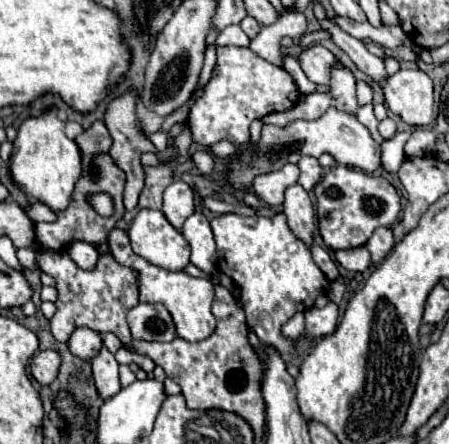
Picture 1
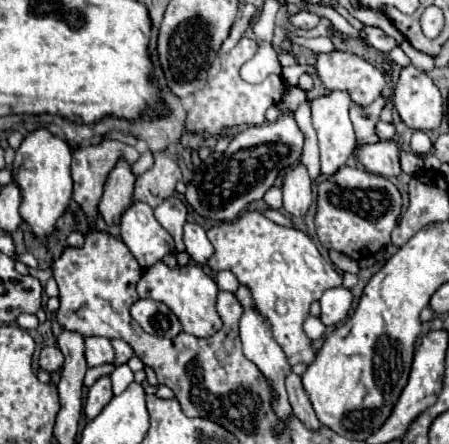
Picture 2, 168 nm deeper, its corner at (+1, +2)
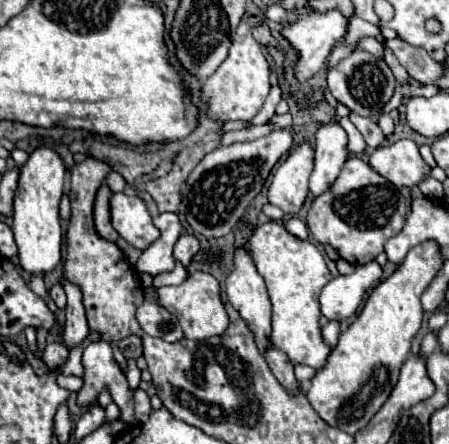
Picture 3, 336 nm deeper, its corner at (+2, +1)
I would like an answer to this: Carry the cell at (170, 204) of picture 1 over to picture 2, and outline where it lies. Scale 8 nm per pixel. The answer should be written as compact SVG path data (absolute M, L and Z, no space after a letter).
M168 196L156 210L154 210L154 216L156 220L172 234L174 238L174 244L176 244L176 250L184 250L184 244L182 244L182 226L188 218L188 208L186 204L176 198L176 196Z

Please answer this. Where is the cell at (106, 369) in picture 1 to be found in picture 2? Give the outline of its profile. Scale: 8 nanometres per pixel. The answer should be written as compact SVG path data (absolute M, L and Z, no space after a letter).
M104 374L100 376L88 390L88 398L86 398L86 406L84 406L84 412L88 416L88 420L92 420L94 416L98 416L98 412L110 402L112 398L112 382L110 382L110 376Z

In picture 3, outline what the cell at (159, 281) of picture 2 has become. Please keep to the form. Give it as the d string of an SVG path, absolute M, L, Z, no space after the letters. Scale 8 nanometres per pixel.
M195 271L195 273L189 273L189 277L181 285L161 287L157 293L159 293L157 303L161 303L169 313L173 313L179 319L187 339L201 341L201 339L225 333L225 329L229 325L229 319L227 319L225 307L221 303L219 283L217 283L215 277L211 277L207 273L201 273L201 271Z

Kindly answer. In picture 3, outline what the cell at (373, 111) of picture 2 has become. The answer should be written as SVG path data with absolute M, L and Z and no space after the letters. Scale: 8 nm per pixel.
M339 117L337 123L339 123L339 125L347 131L347 135L349 135L349 143L347 143L349 153L353 153L353 155L361 155L361 153L365 151L365 147L367 147L363 135L357 131L357 127L355 127L347 117Z

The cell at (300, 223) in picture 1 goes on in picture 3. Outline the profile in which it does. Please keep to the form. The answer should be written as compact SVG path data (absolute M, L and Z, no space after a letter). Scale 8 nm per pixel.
M301 141L293 147L285 161L279 163L271 187L269 187L269 203L277 205L285 211L285 215L299 213L309 189L307 181L313 171L313 147L309 141Z

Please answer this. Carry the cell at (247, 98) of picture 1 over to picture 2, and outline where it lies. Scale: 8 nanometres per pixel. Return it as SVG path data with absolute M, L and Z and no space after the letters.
M242 38L228 54L220 58L220 70L210 76L206 86L194 94L194 106L190 108L186 116L186 128L190 132L204 132L210 136L220 136L224 134L226 128L232 126L256 126L264 124L264 114L270 106L276 106L284 100L286 94L286 80L278 74L270 74L262 84L248 84L240 78L238 70L240 66L254 56L256 50L256 40L252 38Z

